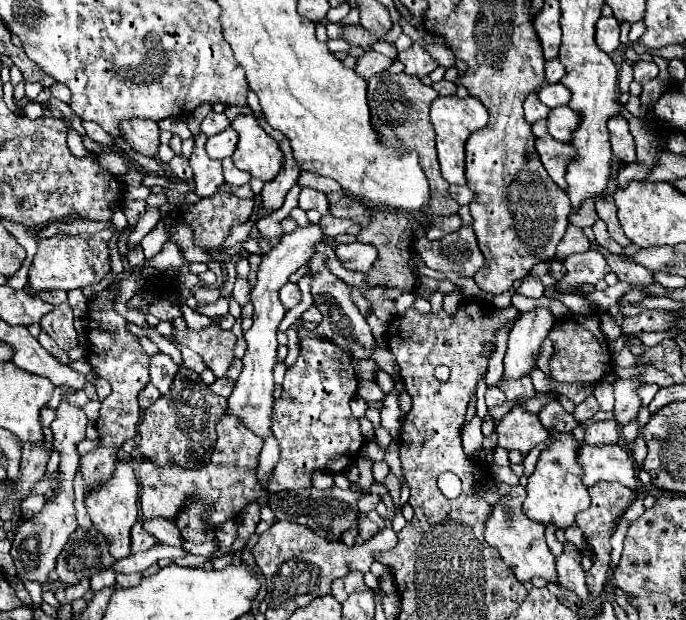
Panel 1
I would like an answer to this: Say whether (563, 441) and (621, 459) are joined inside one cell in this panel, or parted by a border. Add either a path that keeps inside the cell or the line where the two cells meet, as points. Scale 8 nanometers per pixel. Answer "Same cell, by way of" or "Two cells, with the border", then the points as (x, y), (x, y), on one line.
Two cells, with the border (584, 444), (582, 446), (582, 449), (579, 451), (578, 462), (582, 465), (583, 468), (582, 480), (584, 481), (584, 484), (588, 487)

